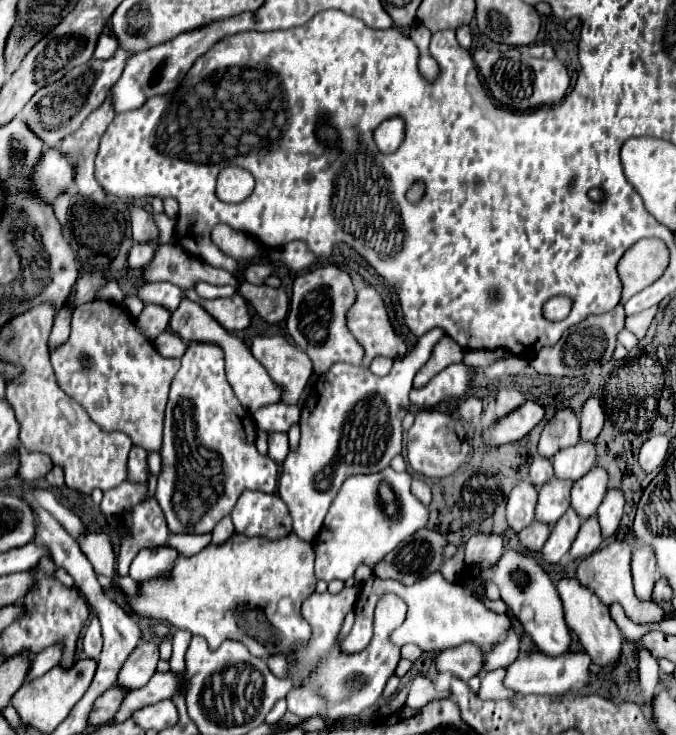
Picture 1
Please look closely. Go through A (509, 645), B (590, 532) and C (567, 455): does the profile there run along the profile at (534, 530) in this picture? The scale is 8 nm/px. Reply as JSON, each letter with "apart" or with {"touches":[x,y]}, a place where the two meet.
{"A":"apart","B":"apart","C":"apart"}

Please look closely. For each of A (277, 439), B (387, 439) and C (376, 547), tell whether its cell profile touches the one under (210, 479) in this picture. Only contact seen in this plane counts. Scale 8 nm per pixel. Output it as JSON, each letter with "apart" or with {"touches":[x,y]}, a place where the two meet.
{"A":{"touches":[273,459]},"B":{"touches":[278,478]},"C":"apart"}

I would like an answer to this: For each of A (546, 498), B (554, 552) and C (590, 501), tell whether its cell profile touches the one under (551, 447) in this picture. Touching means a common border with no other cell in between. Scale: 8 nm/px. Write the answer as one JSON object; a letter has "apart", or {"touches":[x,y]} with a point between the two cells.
{"A":"apart","B":"apart","C":"apart"}

